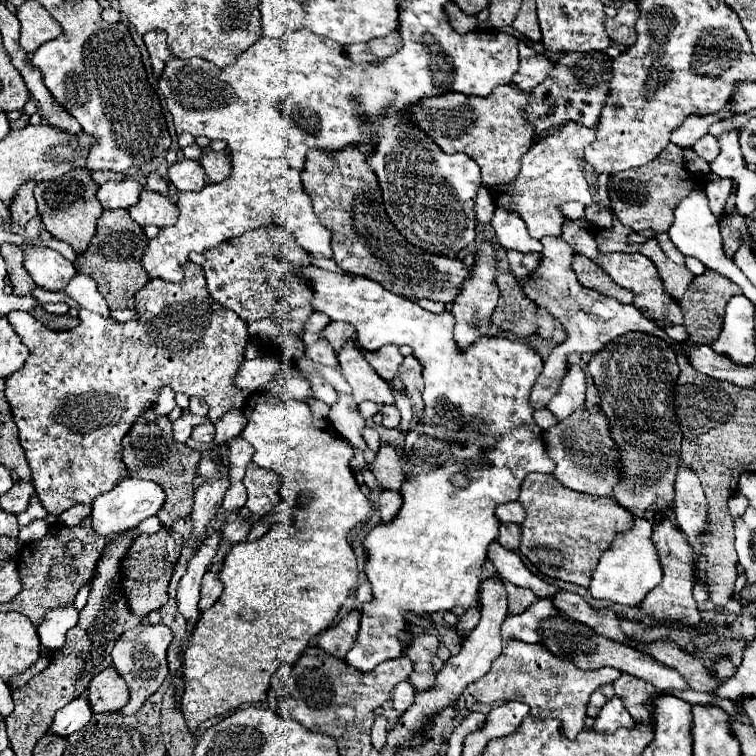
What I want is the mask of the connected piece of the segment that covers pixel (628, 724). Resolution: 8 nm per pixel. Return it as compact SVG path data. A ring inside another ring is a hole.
M614 695L602 707L602 711L598 713L598 717L590 729L598 731L598 733L614 733L618 729L632 729L634 725L636 725L636 721L624 707L624 701L618 695Z

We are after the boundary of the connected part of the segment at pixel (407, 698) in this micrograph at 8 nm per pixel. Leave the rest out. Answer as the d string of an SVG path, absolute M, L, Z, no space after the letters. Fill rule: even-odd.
M402 681L396 685L396 689L392 693L392 703L398 713L404 713L406 709L410 709L410 705L414 703L414 689L410 687L408 681Z

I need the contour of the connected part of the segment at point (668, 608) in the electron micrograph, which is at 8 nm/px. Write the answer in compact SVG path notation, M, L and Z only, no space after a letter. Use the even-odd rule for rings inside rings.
M662 517L662 521L658 521L654 525L652 539L658 549L664 577L662 577L662 583L644 597L642 609L660 621L680 621L680 623L688 623L688 625L698 625L700 611L692 597L694 585L698 581L698 577L696 577L698 565L694 565L694 553L690 553L690 545L686 545L686 537L682 537L682 531L678 529L678 525L674 523L672 517Z

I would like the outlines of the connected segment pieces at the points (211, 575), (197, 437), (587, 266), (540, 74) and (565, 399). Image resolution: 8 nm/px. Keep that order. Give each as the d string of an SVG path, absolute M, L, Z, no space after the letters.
M208 571L204 575L204 579L202 579L202 591L200 591L200 603L198 603L198 607L202 611L210 609L218 601L218 597L222 595L222 589L224 589L224 585L222 585L218 573L216 571Z
M206 423L206 425L198 425L192 431L192 439L198 443L212 443L214 441L214 425Z
M580 253L574 255L574 261L572 261L572 267L578 275L578 279L590 287L590 289L596 289L608 297L614 297L622 303L632 303L634 295L630 293L630 289L622 289L620 285L614 285L614 281L610 281L610 277L606 277L606 271L604 269L598 269L598 263L596 261L590 261L588 257L580 257Z
M518 41L518 47L520 47L520 67L514 75L514 85L524 91L534 89L536 85L540 85L548 77L554 61L542 53L536 53L524 41Z
M574 365L566 369L566 375L562 379L562 385L558 387L558 393L550 399L550 405L546 405L558 421L566 419L574 409L582 407L586 395L586 375L580 365Z

